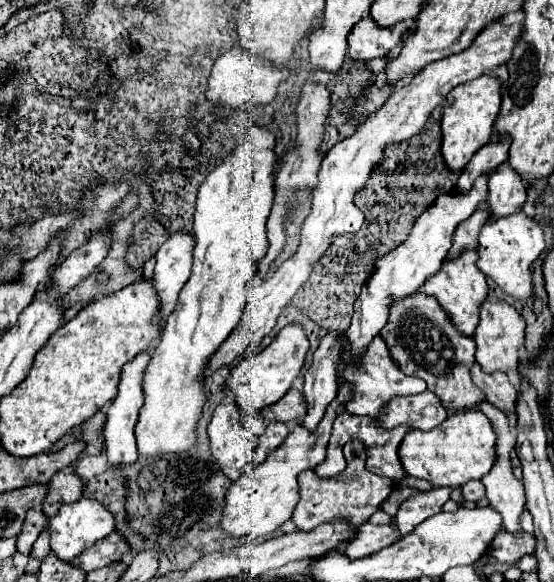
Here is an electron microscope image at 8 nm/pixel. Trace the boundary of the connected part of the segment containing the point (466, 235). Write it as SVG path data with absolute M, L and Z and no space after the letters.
M478 208L470 218L466 218L454 232L452 248L448 252L450 258L458 256L466 248L476 248L478 246L478 230L488 222L490 210L488 208Z

